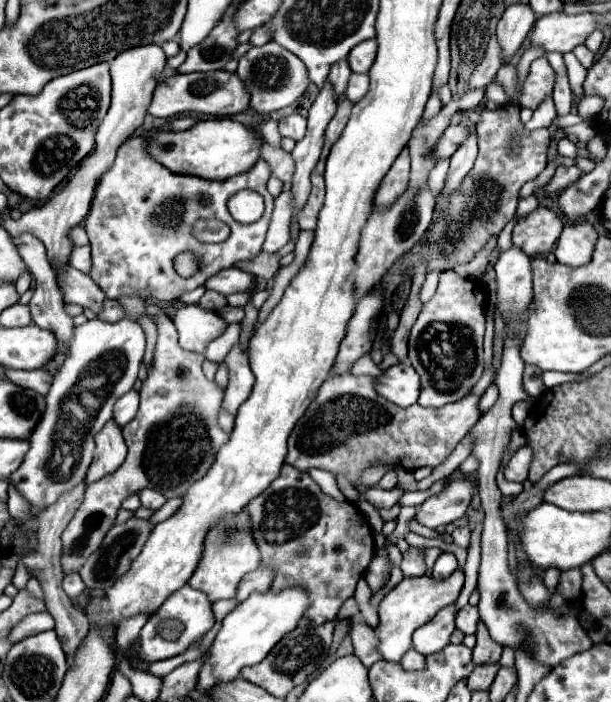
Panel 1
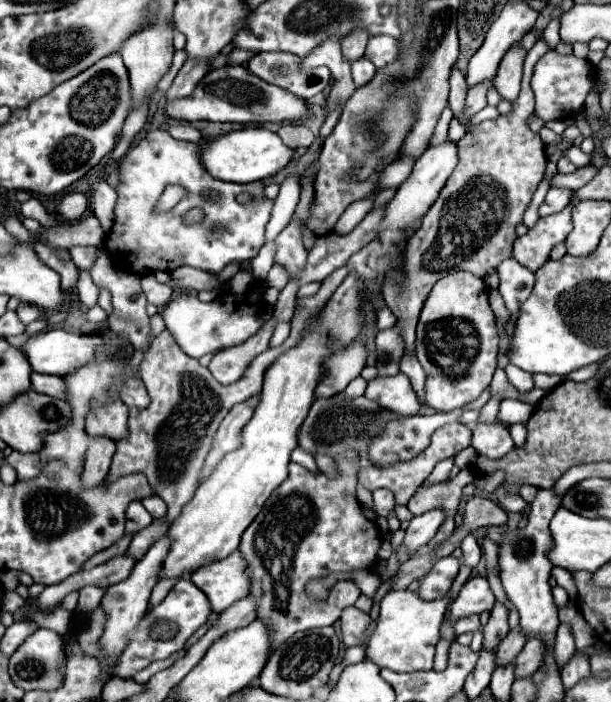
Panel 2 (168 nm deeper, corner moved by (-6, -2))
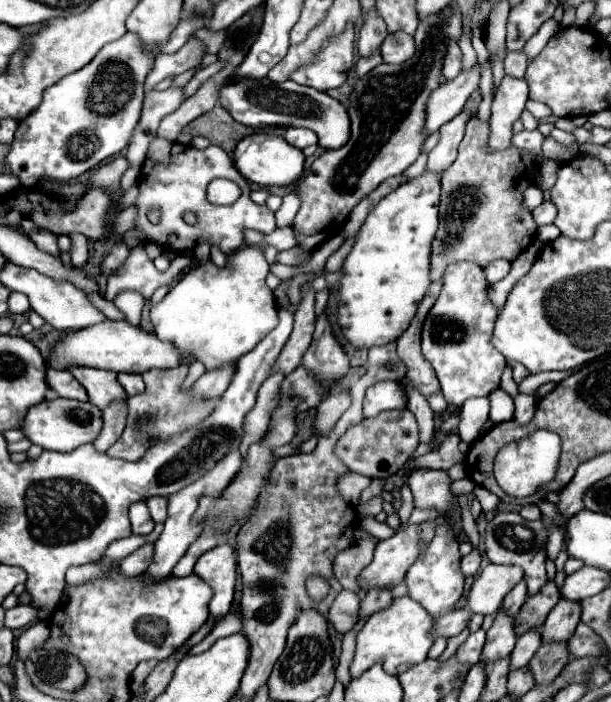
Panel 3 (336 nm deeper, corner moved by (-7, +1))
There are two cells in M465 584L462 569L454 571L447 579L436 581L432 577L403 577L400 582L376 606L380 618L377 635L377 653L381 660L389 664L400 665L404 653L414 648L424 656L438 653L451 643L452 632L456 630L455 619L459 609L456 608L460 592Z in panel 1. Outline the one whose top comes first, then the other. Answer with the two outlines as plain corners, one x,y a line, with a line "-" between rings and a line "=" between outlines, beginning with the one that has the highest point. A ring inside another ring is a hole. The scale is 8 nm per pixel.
462,569
454,571
450,577
441,579
441,581
436,581
427,575
411,578
403,577
376,606
380,618
378,627
375,628
377,653
380,653
381,660
386,660
389,664
400,665
404,653
413,648
414,631
433,619
438,611
451,603
455,603
464,584
465,576
=
451,603
441,609
425,625
413,633
413,648
424,656
438,653
451,643
452,632
456,630
455,619
459,609

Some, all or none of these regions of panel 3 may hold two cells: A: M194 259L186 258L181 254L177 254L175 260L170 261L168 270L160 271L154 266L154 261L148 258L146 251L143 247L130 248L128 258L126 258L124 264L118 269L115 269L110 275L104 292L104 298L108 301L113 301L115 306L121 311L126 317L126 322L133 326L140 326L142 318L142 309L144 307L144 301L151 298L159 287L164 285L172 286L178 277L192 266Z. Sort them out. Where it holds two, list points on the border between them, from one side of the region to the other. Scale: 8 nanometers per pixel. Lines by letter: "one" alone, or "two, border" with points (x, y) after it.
A: two, border (145, 299), (137, 291), (126, 289), (120, 291), (112, 300)

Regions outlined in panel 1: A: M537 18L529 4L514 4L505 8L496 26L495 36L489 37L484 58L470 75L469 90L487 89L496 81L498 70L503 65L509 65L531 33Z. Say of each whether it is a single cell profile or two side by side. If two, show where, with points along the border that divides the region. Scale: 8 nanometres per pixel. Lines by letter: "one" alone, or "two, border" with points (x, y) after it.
A: two, border (495, 36), (500, 50), (501, 65)

